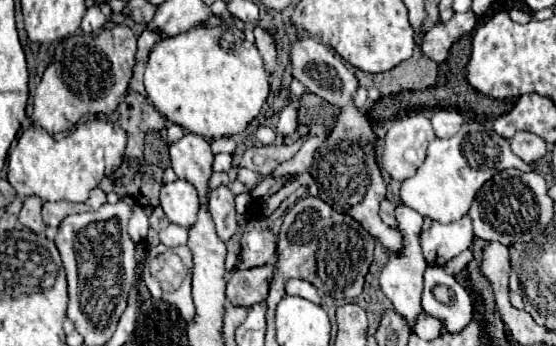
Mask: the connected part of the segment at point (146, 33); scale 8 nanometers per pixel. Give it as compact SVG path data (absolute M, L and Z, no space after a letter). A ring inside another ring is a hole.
M143 29L143 33L137 39L137 61L145 61L149 57L149 51L157 41L165 39L165 33L153 33L153 29Z

